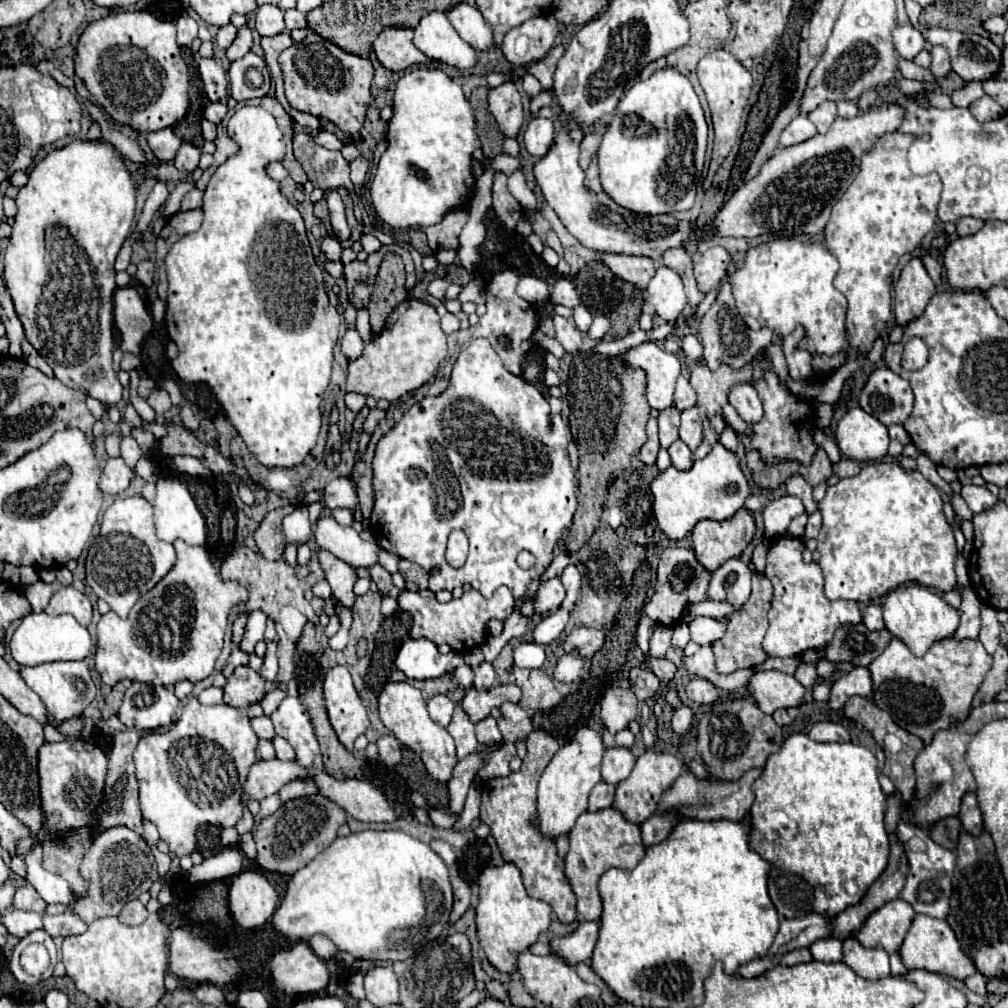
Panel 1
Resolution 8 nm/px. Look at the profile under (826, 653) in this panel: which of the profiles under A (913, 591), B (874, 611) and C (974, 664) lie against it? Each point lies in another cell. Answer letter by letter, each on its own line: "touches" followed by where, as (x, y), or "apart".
A: touches (889, 631)
B: touches (871, 630)
C: touches (881, 652)

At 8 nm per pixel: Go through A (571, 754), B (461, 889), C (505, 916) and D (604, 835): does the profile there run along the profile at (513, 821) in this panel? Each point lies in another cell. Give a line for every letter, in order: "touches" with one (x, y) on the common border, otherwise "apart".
A: touches (536, 796)
B: apart
C: touches (525, 888)
D: touches (571, 888)

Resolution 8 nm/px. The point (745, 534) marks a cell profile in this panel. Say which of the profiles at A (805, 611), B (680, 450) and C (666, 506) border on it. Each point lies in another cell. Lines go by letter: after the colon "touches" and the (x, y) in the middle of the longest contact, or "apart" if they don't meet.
A: apart
B: apart
C: touches (715, 519)

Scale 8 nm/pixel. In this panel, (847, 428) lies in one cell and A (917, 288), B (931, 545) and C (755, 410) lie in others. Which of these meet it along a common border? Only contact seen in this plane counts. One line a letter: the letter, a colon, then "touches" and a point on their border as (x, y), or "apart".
A: apart
B: touches (870, 461)
C: apart

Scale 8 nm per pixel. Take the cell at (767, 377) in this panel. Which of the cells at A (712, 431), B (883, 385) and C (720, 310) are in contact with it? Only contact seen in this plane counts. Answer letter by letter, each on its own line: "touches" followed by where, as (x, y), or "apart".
A: touches (752, 372)
B: apart
C: touches (757, 352)

